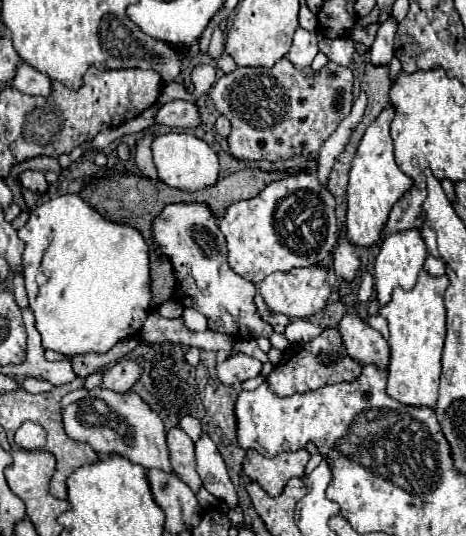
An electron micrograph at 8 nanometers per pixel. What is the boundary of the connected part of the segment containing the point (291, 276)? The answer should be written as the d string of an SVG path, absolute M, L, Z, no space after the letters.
M321 263L311 265L311 267L297 267L297 269L291 269L287 273L275 271L275 273L267 275L257 285L257 289L263 295L263 299L265 299L265 303L269 305L271 311L283 313L283 315L295 317L295 319L305 319L305 317L319 313L325 307L325 303L327 303L327 299L333 291L329 281L327 281L327 269Z

